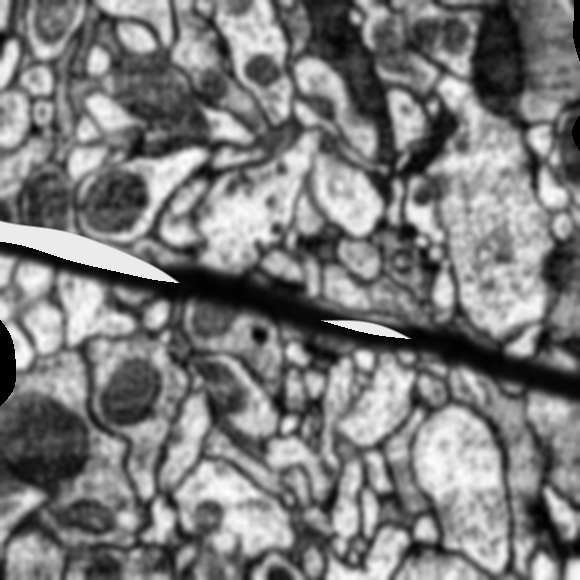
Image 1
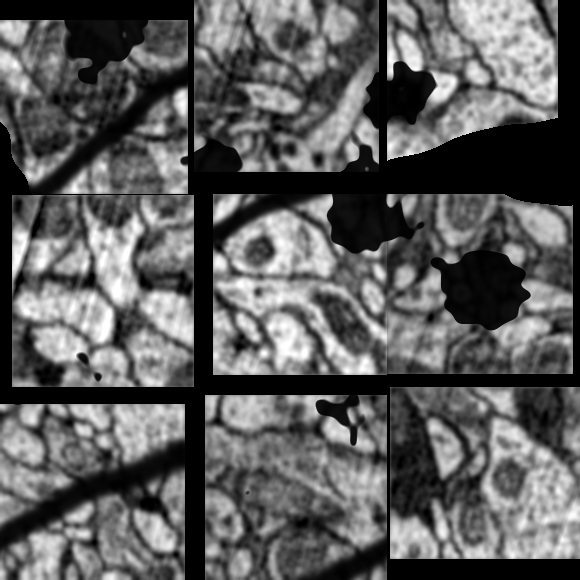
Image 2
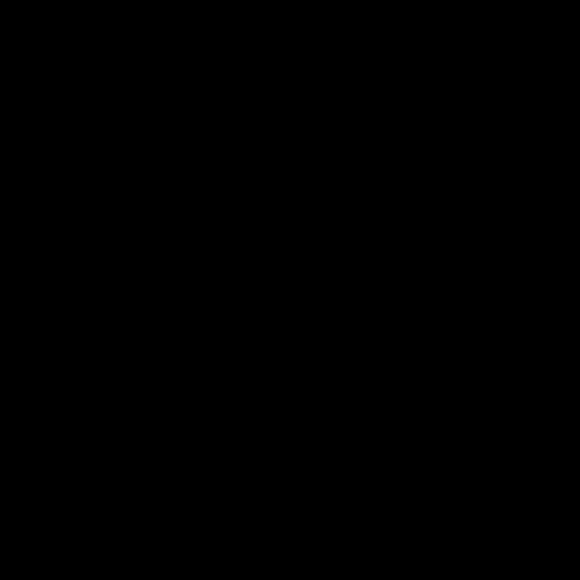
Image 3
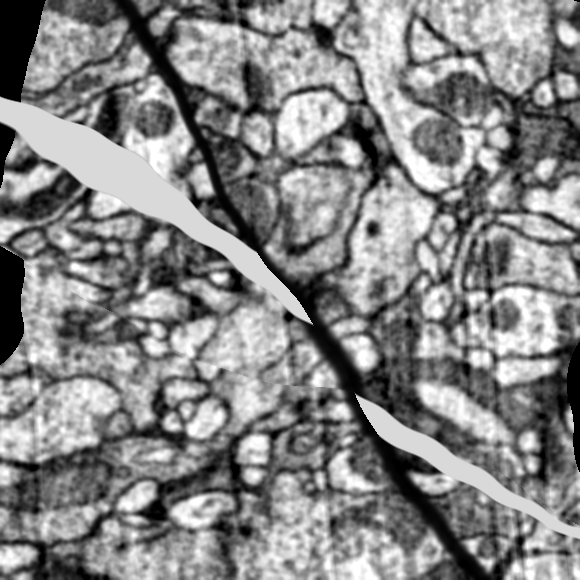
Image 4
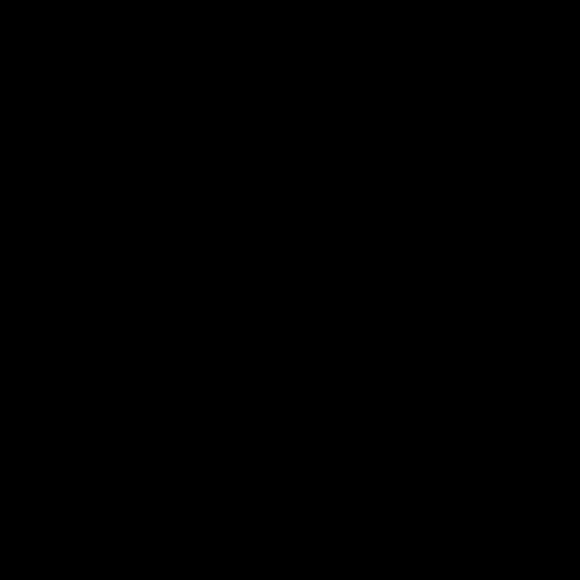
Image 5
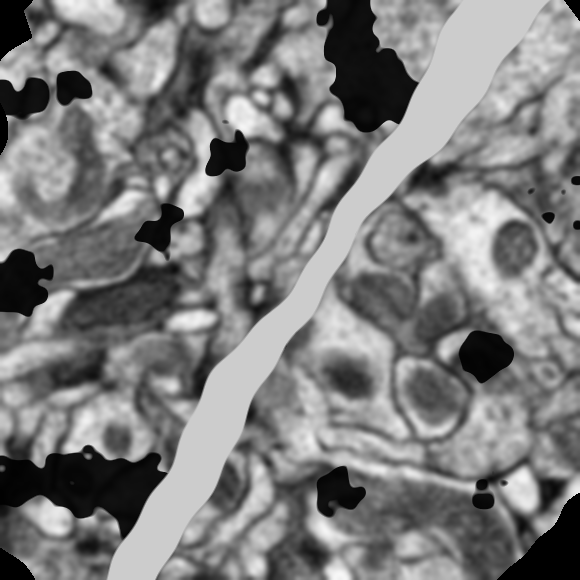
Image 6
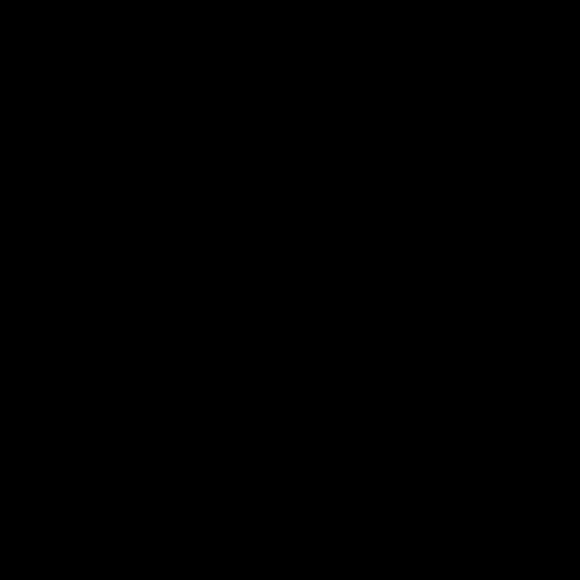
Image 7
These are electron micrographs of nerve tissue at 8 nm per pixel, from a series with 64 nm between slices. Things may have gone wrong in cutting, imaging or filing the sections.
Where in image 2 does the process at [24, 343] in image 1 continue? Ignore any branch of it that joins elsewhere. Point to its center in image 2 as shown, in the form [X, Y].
[57, 345]

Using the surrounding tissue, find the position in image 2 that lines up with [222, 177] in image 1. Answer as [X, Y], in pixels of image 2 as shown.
[263, 138]

